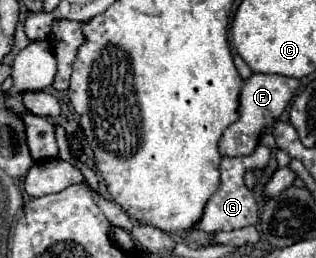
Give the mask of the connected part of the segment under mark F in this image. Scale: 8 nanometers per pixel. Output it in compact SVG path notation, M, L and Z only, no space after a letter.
M252 74L250 78L244 80L242 90L240 90L240 104L238 104L238 120L234 124L230 124L218 144L220 156L248 156L258 148L260 136L264 134L266 128L270 128L276 118L284 112L284 108L288 106L288 102L292 100L296 88L300 86L300 82L296 78L288 78L288 76L278 76L278 74Z

